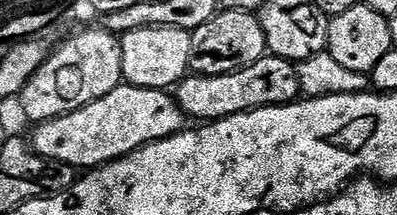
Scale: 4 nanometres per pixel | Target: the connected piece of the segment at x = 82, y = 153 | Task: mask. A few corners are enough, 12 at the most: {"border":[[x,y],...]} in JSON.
{"border":[[120,84],[38,123],[42,158],[98,168],[171,138],[174,93]]}

